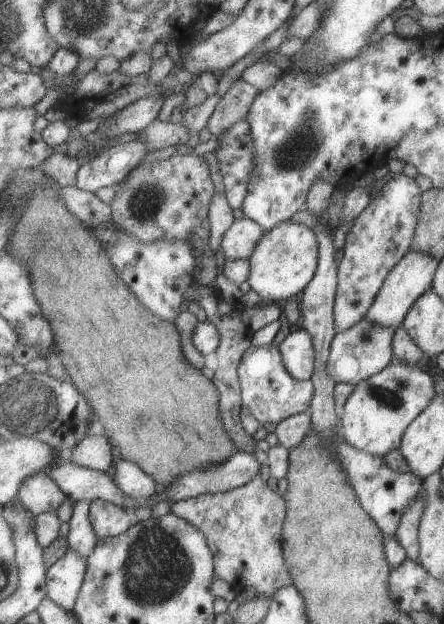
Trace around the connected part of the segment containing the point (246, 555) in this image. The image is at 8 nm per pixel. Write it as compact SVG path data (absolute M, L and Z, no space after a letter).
M256 475L256 477L254 477L254 479L252 479L252 481L250 481L247 485L235 488L234 490L228 492L220 492L216 493L216 495L200 495L200 497L196 497L196 499L191 498L174 502L171 504L171 512L179 517L182 517L182 519L186 519L188 523L192 523L194 527L198 527L200 531L207 536L207 543L211 545L211 551L215 553L215 573L217 578L222 579L222 581L226 582L236 592L241 592L247 587L252 587L256 595L266 595L266 597L272 597L276 591L282 589L282 587L291 586L292 583L291 575L287 571L287 563L283 559L282 551L282 533L284 519L286 518L287 513L286 507L287 501L284 500L284 497L276 494L276 491L270 491L270 489L266 487L266 483L264 483L264 477L262 477L262 475Z

